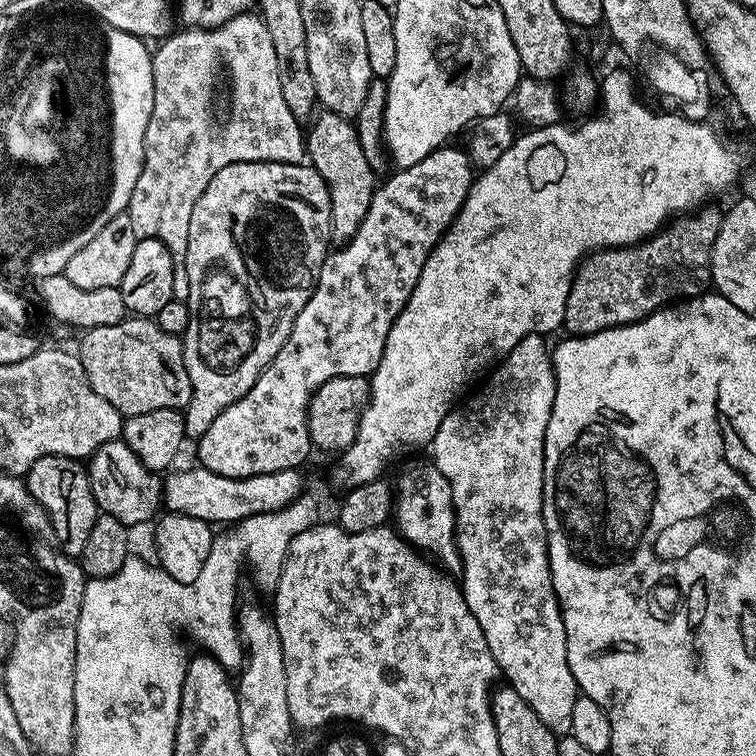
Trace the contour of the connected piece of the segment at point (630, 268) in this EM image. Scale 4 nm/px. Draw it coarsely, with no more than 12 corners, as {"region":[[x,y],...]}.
{"region":[[721,209],[587,253],[563,331],[592,336],[705,295]]}

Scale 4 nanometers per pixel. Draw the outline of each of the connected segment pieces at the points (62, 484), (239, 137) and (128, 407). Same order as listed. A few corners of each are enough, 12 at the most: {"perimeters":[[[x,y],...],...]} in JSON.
{"perimeters":[[[38,458],[28,493],[80,558],[98,515],[87,467]],[[259,15],[176,30],[126,211],[187,300],[190,214],[234,162],[303,164]],[[155,319],[87,329],[78,355],[121,417],[183,410],[181,337]]]}

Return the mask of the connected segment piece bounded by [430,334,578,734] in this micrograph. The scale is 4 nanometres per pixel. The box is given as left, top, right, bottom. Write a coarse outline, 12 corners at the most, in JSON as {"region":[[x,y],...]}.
{"region":[[547,339],[442,418],[464,601],[551,732],[578,689],[548,565]]}

